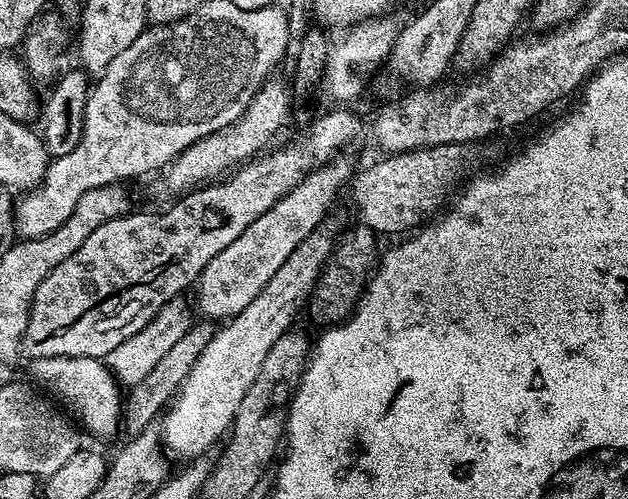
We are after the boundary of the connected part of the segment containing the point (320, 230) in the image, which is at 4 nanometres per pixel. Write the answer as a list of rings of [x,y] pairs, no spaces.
[[[324,224],[309,232],[309,236],[305,236],[305,240],[293,248],[293,256],[289,256],[289,260],[277,268],[273,280],[265,284],[257,300],[253,300],[249,308],[242,310],[226,324],[220,325],[209,344],[205,344],[205,352],[197,356],[197,364],[193,364],[185,376],[161,418],[161,442],[172,459],[202,459],[203,453],[230,431],[237,408],[241,408],[241,399],[245,397],[245,392],[249,392],[253,380],[257,380],[257,371],[261,369],[269,348],[281,340],[284,332],[292,329],[294,322],[291,321],[299,308],[302,309],[308,303],[323,266],[335,249],[337,235],[329,226]]]

